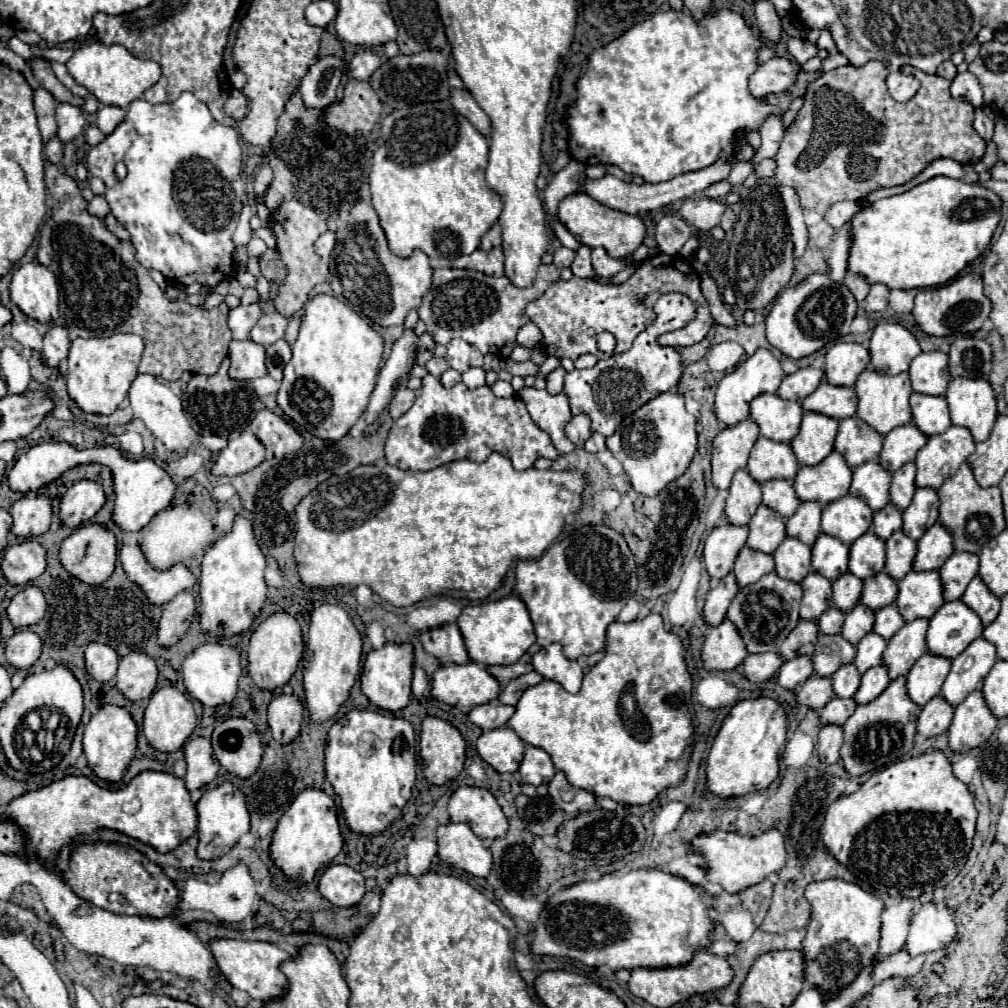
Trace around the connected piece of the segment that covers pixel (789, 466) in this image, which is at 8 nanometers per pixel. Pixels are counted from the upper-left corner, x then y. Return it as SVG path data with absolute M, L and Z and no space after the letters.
M758 438L746 466L748 474L758 482L768 480L792 480L798 472L798 460L788 444L770 442L768 438Z

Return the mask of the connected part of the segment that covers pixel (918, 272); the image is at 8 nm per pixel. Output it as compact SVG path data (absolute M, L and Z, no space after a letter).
M944 176L918 184L904 194L882 198L872 204L862 204L850 220L852 244L848 252L848 272L864 276L868 284L886 284L890 290L946 284L948 280L956 278L964 266L976 260L990 244L992 234L1000 222L1000 208L1002 200L992 190L980 184L966 184L964 180L952 180Z

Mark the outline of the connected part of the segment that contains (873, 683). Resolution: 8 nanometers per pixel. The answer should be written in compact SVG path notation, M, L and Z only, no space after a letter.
M874 666L870 668L864 676L862 676L862 682L860 682L860 688L856 690L854 694L854 700L856 704L868 704L872 702L876 696L880 696L886 686L888 686L890 678L886 678L886 666Z

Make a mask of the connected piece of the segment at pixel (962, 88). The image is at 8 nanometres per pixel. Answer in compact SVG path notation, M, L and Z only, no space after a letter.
M970 72L956 74L956 78L950 84L950 94L952 94L952 98L962 98L962 100L970 102L974 108L982 108L982 104L984 104L978 78L974 78L974 74L970 74Z

